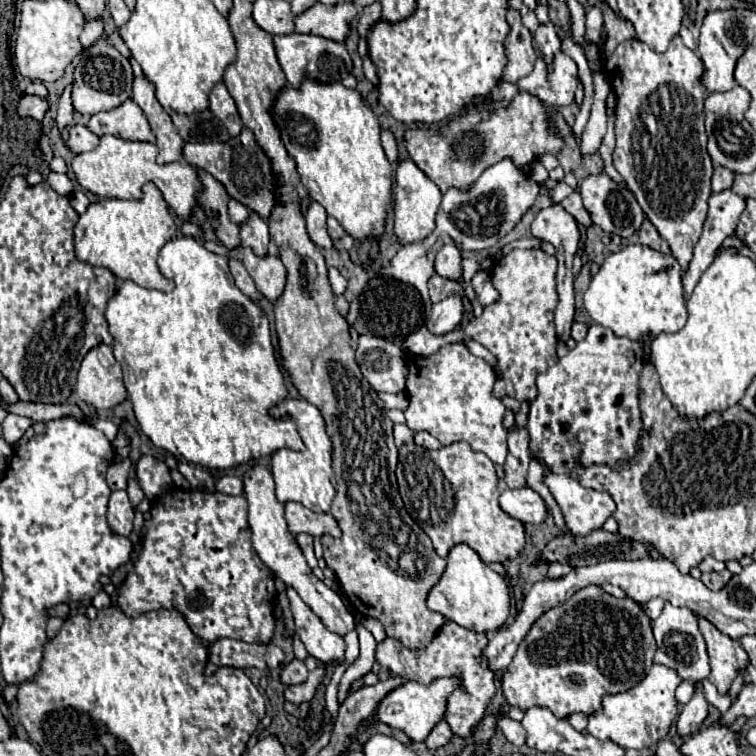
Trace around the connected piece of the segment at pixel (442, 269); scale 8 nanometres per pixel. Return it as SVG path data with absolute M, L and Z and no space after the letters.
M445 244L435 256L435 272L447 280L461 278L461 252L453 244Z

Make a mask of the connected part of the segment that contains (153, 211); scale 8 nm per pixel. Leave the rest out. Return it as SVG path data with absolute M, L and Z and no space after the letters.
M147 182L141 200L101 198L91 204L75 224L75 254L81 262L111 270L119 280L133 280L143 288L171 292L173 282L159 272L157 254L175 232L177 226L161 190L157 190L153 182Z

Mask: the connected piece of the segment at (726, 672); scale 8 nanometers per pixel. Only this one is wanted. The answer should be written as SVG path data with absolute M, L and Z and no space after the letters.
M699 618L699 630L707 642L711 666L709 680L717 686L719 694L727 694L731 682L749 664L749 658L737 640L721 634L709 620Z

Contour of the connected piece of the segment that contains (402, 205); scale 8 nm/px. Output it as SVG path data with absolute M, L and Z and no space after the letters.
M401 160L395 172L395 234L403 244L423 240L433 232L437 206L441 204L441 190L417 168L413 160Z

